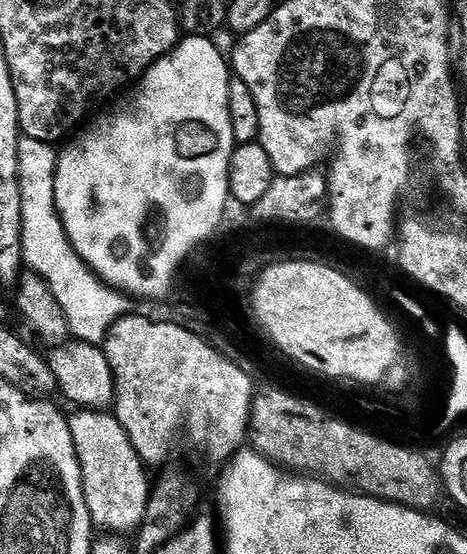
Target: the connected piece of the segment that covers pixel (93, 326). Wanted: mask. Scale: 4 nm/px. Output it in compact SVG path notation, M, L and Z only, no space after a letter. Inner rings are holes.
M27 139L20 142L20 190L22 191L22 251L24 252L24 265L31 272L37 273L46 284L54 299L57 300L58 307L62 309L71 336L77 342L99 346L112 332L113 325L125 316L125 298L117 290L107 286L74 251L70 239L66 235L66 227L60 218L60 212L56 206L56 196L54 195L54 183L56 182L56 162L58 153L53 146L39 145L35 141Z

